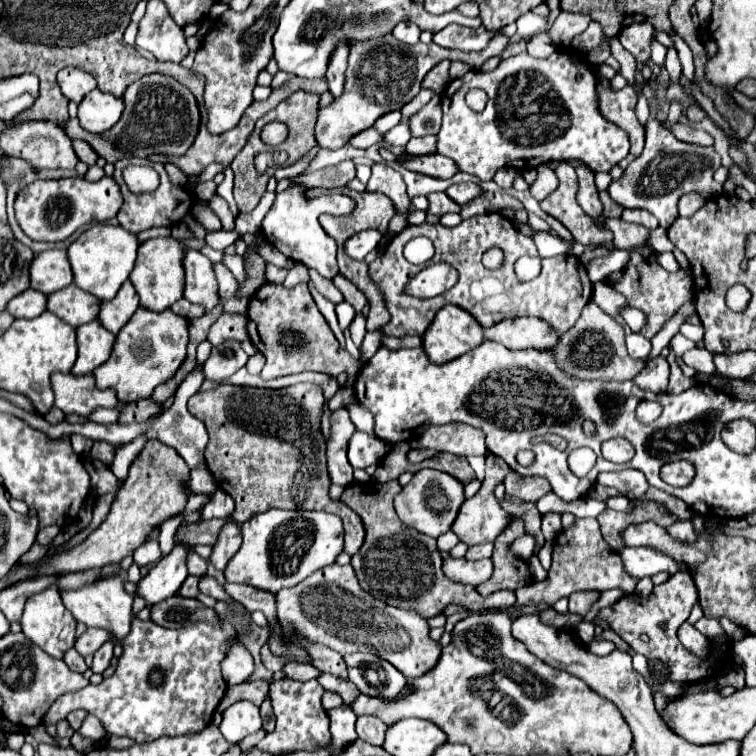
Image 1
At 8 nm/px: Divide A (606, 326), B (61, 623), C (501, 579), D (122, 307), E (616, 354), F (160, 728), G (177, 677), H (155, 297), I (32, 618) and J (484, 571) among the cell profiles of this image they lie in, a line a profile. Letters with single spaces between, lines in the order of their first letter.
A E
B I
C
D
F G
H
J

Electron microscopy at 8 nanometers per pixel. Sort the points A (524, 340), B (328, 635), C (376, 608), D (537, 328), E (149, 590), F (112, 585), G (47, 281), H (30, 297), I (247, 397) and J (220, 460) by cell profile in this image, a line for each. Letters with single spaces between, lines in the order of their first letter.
A D
B C
E
F
G
H
I J

